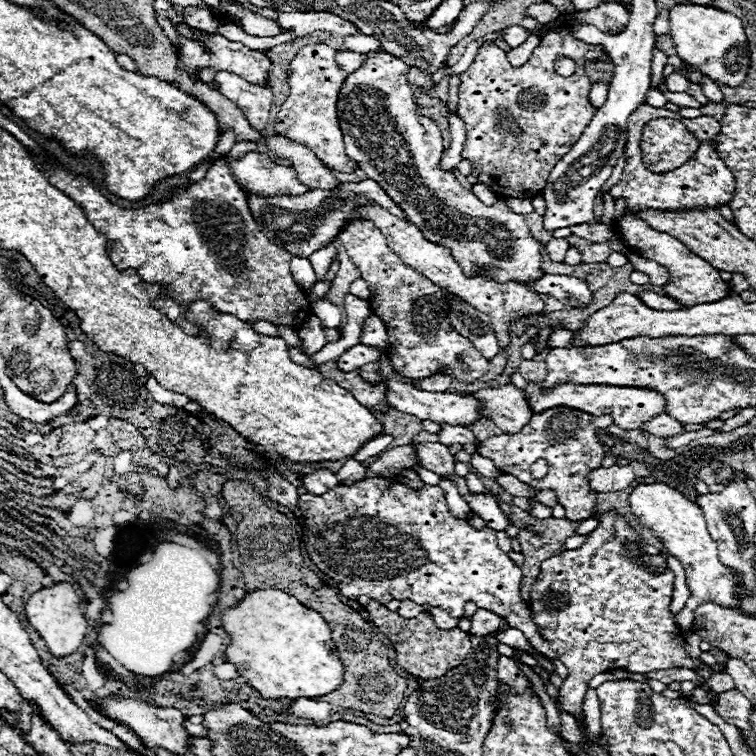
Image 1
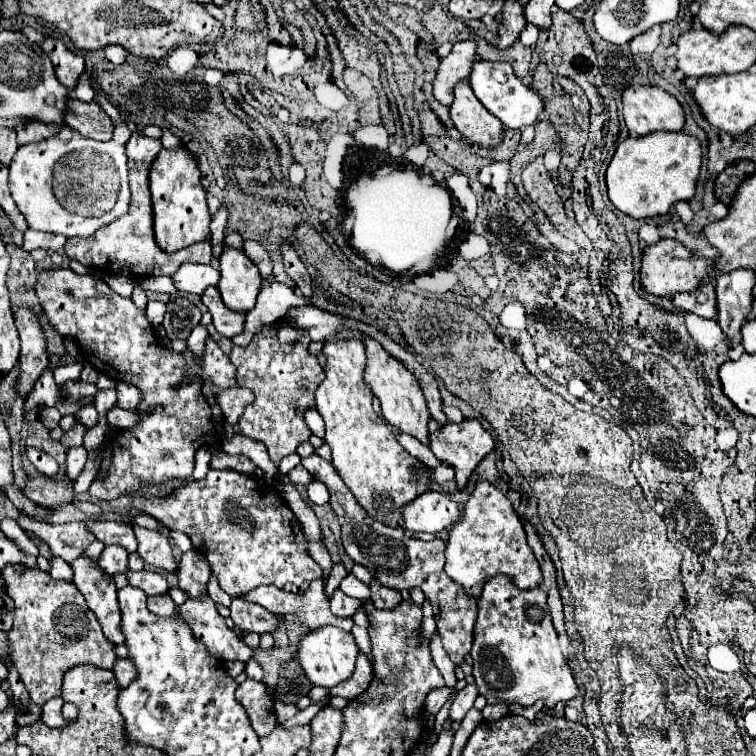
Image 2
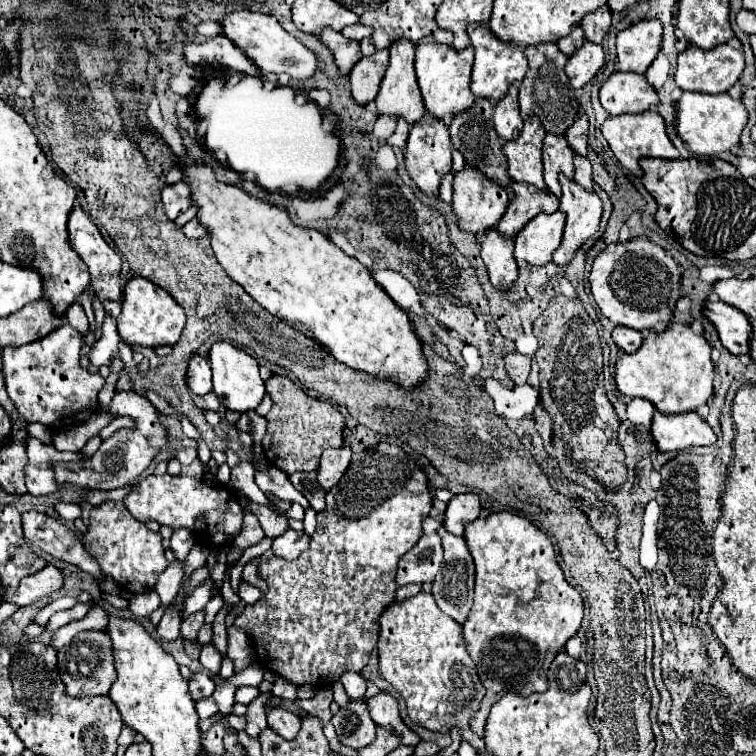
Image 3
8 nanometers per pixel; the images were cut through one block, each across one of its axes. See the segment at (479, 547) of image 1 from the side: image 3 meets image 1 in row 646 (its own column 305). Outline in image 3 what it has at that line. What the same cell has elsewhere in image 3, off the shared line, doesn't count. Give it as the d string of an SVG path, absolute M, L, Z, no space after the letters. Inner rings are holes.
M288 530L282 536L274 538L272 550L274 550L274 556L278 556L278 558L296 560L308 548L308 544L310 544L310 538L304 532L298 534L294 530Z

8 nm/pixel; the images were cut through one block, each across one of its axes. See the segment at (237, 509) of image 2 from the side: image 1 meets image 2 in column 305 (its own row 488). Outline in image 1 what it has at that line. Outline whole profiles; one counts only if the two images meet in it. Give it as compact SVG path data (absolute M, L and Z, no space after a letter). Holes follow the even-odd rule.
M550 408L548 412L534 414L520 432L490 436L482 440L476 446L476 452L484 458L490 458L502 474L512 474L520 482L538 490L552 490L558 496L558 504L566 510L566 520L580 522L592 518L596 512L596 492L592 492L588 484L588 474L600 468L602 458L606 456L598 432L608 426L612 426L610 416L594 418L572 408ZM538 458L548 462L548 474L540 480L530 474L530 466Z

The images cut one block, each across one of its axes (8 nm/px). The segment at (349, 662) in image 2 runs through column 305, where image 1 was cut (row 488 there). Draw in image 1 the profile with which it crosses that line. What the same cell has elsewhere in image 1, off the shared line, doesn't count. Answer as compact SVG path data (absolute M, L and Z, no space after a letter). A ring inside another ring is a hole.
M660 482L636 486L630 494L630 506L632 506L632 512L640 518L640 522L656 532L666 552L676 556L686 570L686 584L690 588L690 598L686 606L682 608L682 612L674 618L682 630L692 628L694 610L704 602L716 602L716 604L722 604L724 608L738 610L740 598L736 598L736 588L738 588L736 570L720 562L716 542L706 530L706 520L700 506L684 498L678 490Z

